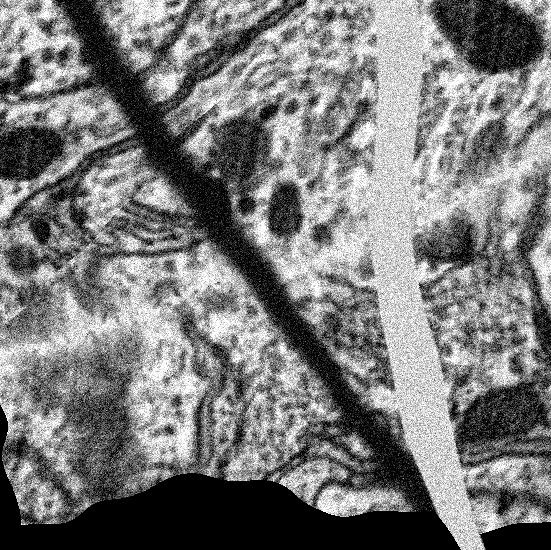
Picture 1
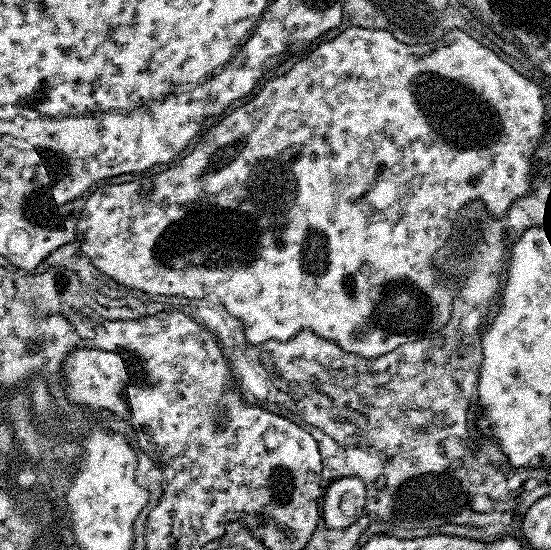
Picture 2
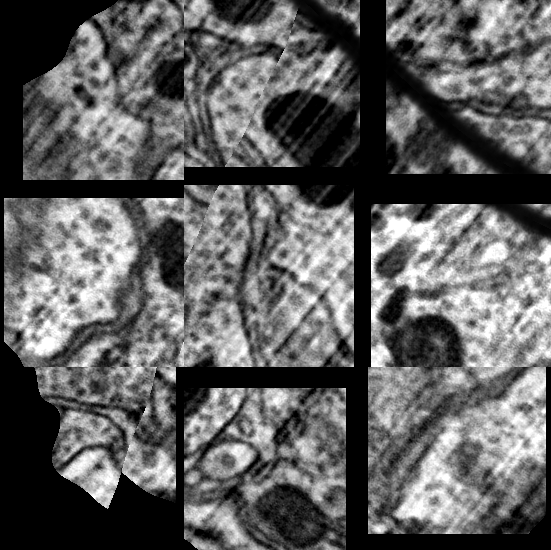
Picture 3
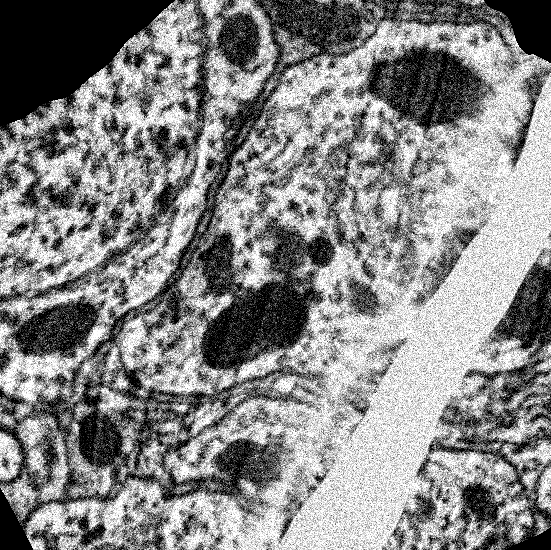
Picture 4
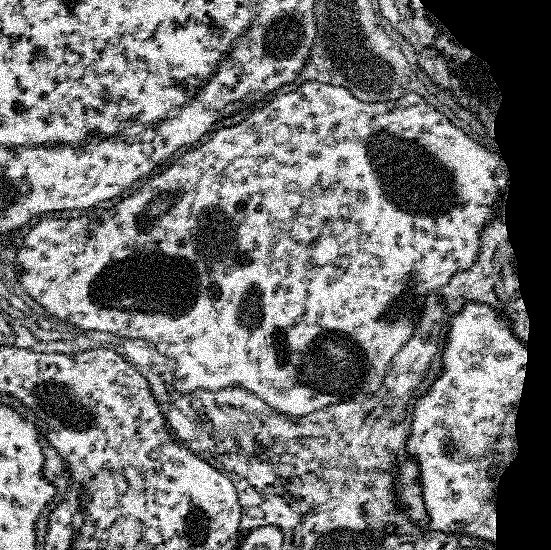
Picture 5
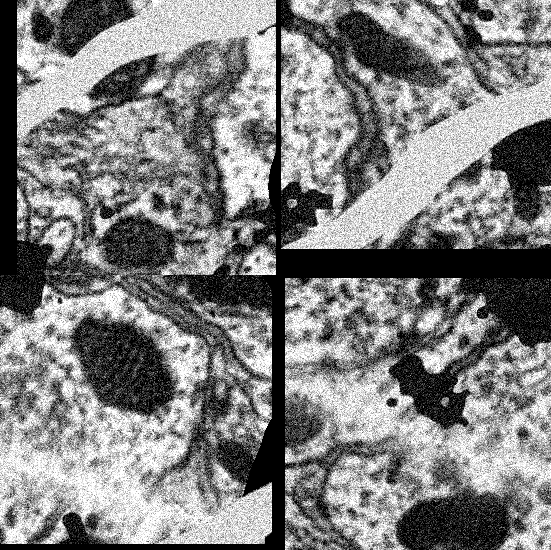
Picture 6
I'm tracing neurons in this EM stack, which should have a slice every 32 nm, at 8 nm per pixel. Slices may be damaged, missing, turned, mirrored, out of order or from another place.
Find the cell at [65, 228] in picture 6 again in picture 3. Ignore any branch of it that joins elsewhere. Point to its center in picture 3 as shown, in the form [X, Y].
[225, 460]

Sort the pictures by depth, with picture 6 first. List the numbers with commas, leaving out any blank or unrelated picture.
6, 4, 3, 5, 1, 2

